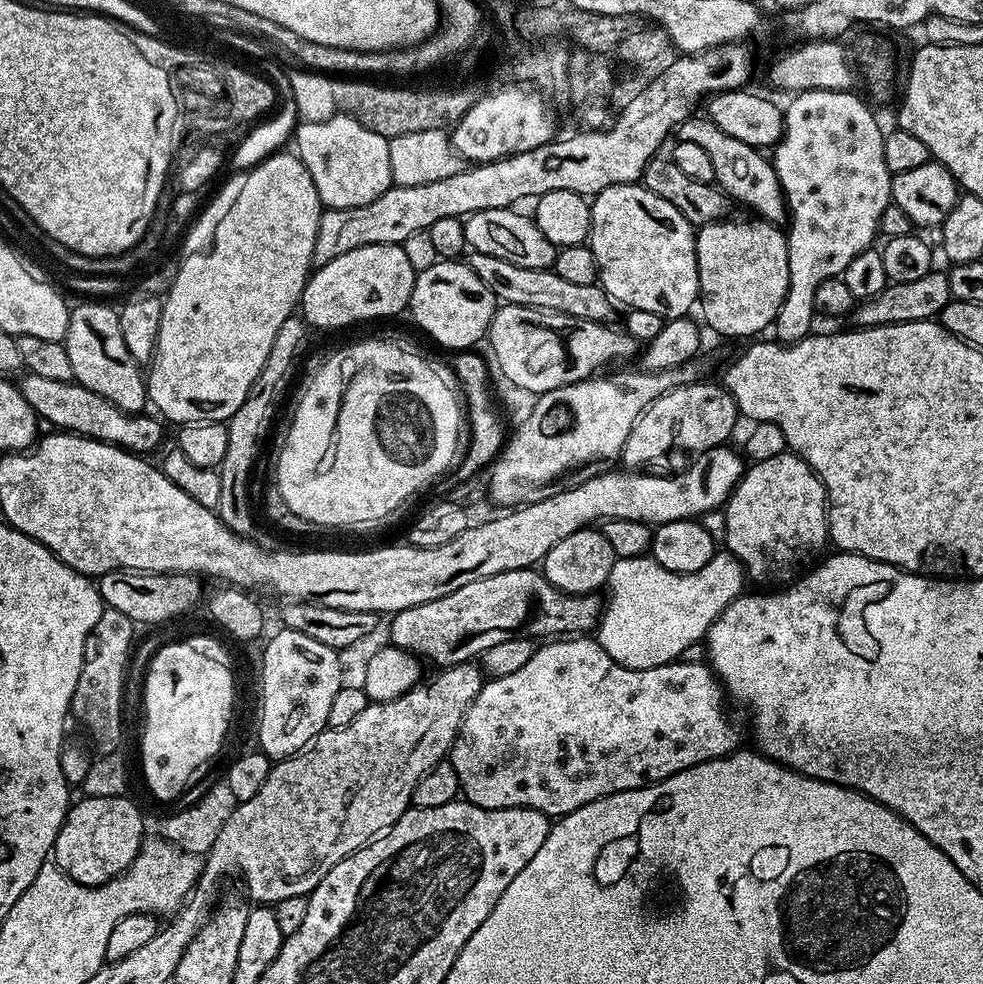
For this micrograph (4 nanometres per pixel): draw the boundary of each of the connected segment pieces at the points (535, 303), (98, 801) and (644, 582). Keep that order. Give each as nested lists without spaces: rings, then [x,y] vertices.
[[[469,251],[466,262],[486,286],[496,295],[497,301],[514,306],[530,306],[554,310],[558,314],[570,314],[579,320],[589,320],[599,324],[611,325],[618,311],[611,296],[600,287],[599,283],[590,286],[578,286],[567,278],[558,278],[552,268],[530,270],[530,266],[514,266],[514,262],[505,262],[503,258],[494,258],[494,254],[482,254]]]
[[[127,795],[115,796],[114,798],[84,796],[77,804],[75,801],[69,807],[68,816],[58,830],[56,845],[52,847],[52,856],[54,863],[74,882],[93,888],[120,876],[134,862],[141,844],[146,839],[146,833],[144,833],[144,816],[140,813],[139,806],[128,799]]]
[[[717,550],[714,558],[710,558],[710,562],[706,562],[706,566],[702,566],[702,570],[694,570],[690,574],[678,574],[666,570],[666,566],[658,566],[658,562],[650,554],[642,556],[635,556],[634,558],[618,558],[614,562],[614,566],[610,570],[610,578],[608,579],[607,587],[612,588],[612,593],[609,594],[608,600],[606,596],[606,603],[603,605],[600,613],[600,622],[595,629],[595,639],[600,641],[602,650],[606,650],[606,654],[610,654],[610,658],[614,658],[614,662],[618,662],[622,666],[631,668],[634,672],[647,672],[663,664],[670,664],[681,659],[680,656],[687,648],[692,648],[696,643],[703,641],[707,637],[710,626],[718,618],[718,614],[722,614],[722,610],[726,610],[726,606],[730,606],[730,602],[734,602],[745,591],[746,573],[744,565],[740,563],[737,556],[733,556],[727,550]]]

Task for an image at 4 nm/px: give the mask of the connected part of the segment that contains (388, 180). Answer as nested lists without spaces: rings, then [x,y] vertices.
[[[341,114],[331,116],[329,120],[322,122],[301,123],[294,133],[294,139],[296,139],[295,155],[299,156],[306,166],[324,208],[366,206],[366,202],[374,202],[374,198],[378,198],[387,188],[393,187],[388,139],[382,134],[374,134],[374,130],[362,126],[362,122],[358,122],[353,116]]]

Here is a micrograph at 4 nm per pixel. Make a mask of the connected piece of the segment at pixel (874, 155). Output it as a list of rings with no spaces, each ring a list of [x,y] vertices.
[[[815,88],[809,92],[798,92],[791,97],[792,100],[783,109],[784,113],[784,133],[780,136],[780,141],[776,143],[774,151],[771,153],[770,159],[772,165],[776,168],[778,174],[778,182],[784,191],[784,199],[788,205],[788,216],[790,223],[786,228],[788,238],[788,257],[790,258],[790,286],[786,290],[786,298],[782,302],[782,306],[776,315],[774,325],[775,339],[781,344],[793,344],[795,340],[802,339],[803,336],[809,335],[813,331],[812,316],[817,315],[814,306],[814,294],[818,290],[818,286],[827,280],[835,280],[843,277],[846,266],[850,266],[850,262],[854,262],[854,258],[858,258],[858,254],[862,254],[867,248],[873,247],[874,241],[877,239],[880,231],[880,216],[886,210],[886,206],[892,203],[892,173],[886,166],[886,150],[884,149],[885,129],[880,129],[880,124],[876,121],[876,116],[855,96],[855,91],[845,90],[822,90]]]

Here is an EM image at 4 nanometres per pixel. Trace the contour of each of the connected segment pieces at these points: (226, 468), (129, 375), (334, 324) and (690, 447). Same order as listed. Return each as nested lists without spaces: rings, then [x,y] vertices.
[[[293,314],[282,322],[278,334],[274,334],[274,346],[270,346],[270,354],[260,371],[256,385],[250,390],[246,402],[238,406],[236,413],[226,421],[230,438],[226,442],[226,454],[218,469],[222,482],[222,494],[218,498],[215,511],[220,521],[236,532],[239,536],[248,536],[252,528],[252,508],[248,497],[248,480],[252,475],[252,468],[261,459],[260,451],[264,448],[264,439],[272,428],[272,419],[288,392],[288,383],[292,380],[292,367],[304,348],[304,339],[307,338],[310,328],[299,315]]]
[[[80,304],[68,313],[68,329],[63,341],[66,355],[70,357],[72,379],[86,386],[86,390],[94,390],[94,394],[102,394],[114,406],[124,412],[137,414],[145,411],[149,403],[146,376],[141,365],[126,350],[126,342],[122,339],[120,314],[115,307],[108,304]]]
[[[362,246],[358,250],[350,250],[350,254],[342,254],[342,258],[334,258],[334,262],[319,265],[308,277],[298,308],[313,329],[344,328],[359,320],[396,316],[408,308],[416,274],[403,246]]]
[[[693,382],[683,384],[681,388],[672,388],[662,398],[653,400],[652,405],[634,422],[634,430],[630,430],[630,438],[626,438],[626,446],[622,453],[627,467],[640,470],[652,466],[655,460],[663,458],[667,452],[681,448],[684,452],[699,454],[707,448],[718,448],[736,428],[738,413],[736,403],[727,388],[716,384],[700,384]]]

